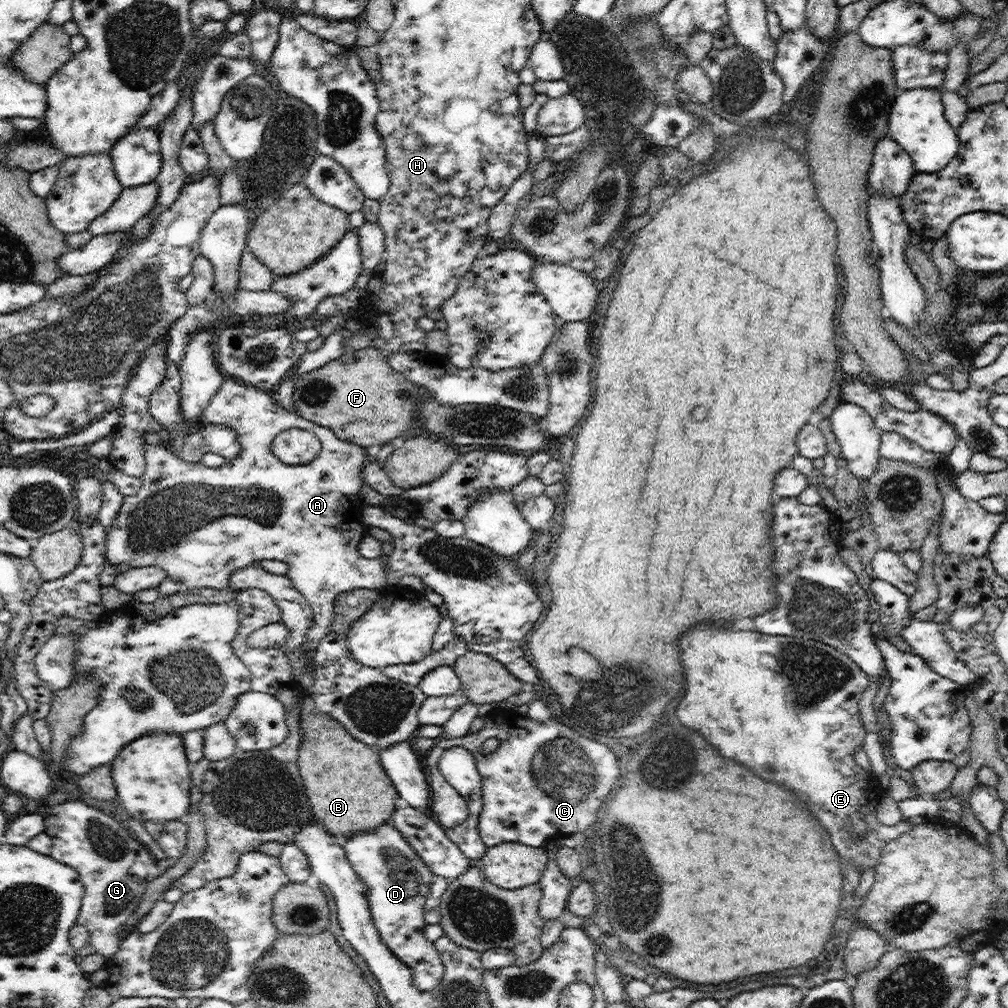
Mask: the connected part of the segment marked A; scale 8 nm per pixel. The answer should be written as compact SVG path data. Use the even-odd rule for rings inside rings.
M227 376L223 380L223 383L219 386L218 392L212 397L210 404L203 410L200 416L205 424L213 423L216 425L224 425L236 430L240 430L240 445L242 450L240 452L240 458L236 458L234 462L226 461L219 468L212 470L210 467L202 465L200 463L188 463L182 460L177 454L170 451L166 445L152 445L144 442L144 458L146 460L146 467L144 475L142 475L141 488L136 495L131 498L126 497L122 502L122 507L115 518L114 524L111 528L106 528L107 539L105 540L105 558L114 566L118 568L120 572L124 573L128 570L134 570L136 568L148 568L154 566L164 570L166 578L173 578L179 580L184 590L190 589L202 589L204 587L213 589L223 589L230 579L230 575L238 569L244 569L252 565L252 563L258 563L262 560L276 560L286 563L290 568L290 572L285 576L292 581L292 586L302 593L302 596L308 601L308 604L313 608L313 624L308 629L307 642L295 650L288 649L286 651L287 657L290 659L292 665L292 674L294 680L298 681L303 675L306 667L312 665L313 652L318 646L319 640L327 636L332 632L331 622L335 618L335 598L338 594L344 591L352 589L379 589L384 591L387 589L387 574L386 566L382 559L367 560L364 556L360 555L358 551L358 544L368 533L368 526L363 524L363 518L361 512L365 508L366 504L363 503L360 497L360 489L363 486L364 479L362 479L362 467L364 467L364 459L368 455L366 447L358 446L355 443L345 442L343 439L337 438L336 434L328 428L322 428L314 422L308 422L304 420L294 410L287 411L284 407L281 407L276 401L275 397L268 395L267 391L260 390L255 386L248 383L242 383L239 379ZM289 428L301 428L302 430L310 430L314 432L314 435L321 441L320 454L315 463L302 466L290 466L280 462L276 456L272 453L272 442L278 434L283 431L289 430Z

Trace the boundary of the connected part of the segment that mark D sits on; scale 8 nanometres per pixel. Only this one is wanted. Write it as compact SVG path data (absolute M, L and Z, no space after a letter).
M383 824L374 832L355 832L352 836L340 838L347 859L356 871L361 881L369 890L368 907L376 930L380 934L380 940L386 948L396 955L408 969L412 970L412 984L420 991L430 991L444 981L445 963L432 942L424 938L424 929L427 923L424 919L424 908L427 896L430 894L433 874L424 864L424 861L416 854L416 851L404 840L400 831L394 826Z

